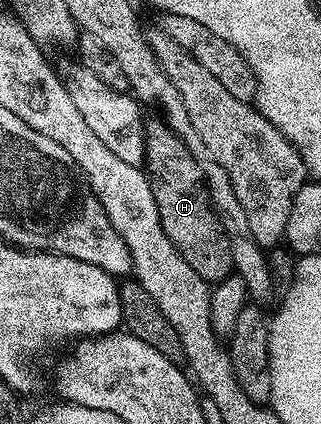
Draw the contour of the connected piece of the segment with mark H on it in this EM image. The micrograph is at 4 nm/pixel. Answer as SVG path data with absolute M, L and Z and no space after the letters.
M147 118L146 125L146 162L144 170L150 178L152 197L156 197L156 205L160 213L160 221L164 225L164 233L168 233L168 241L176 245L180 257L200 273L200 277L213 285L229 277L234 271L232 249L228 245L228 237L218 220L218 214L210 203L210 195L206 192L206 182L202 179L202 170L198 168L196 157L188 153L188 145L172 133L165 119Z

